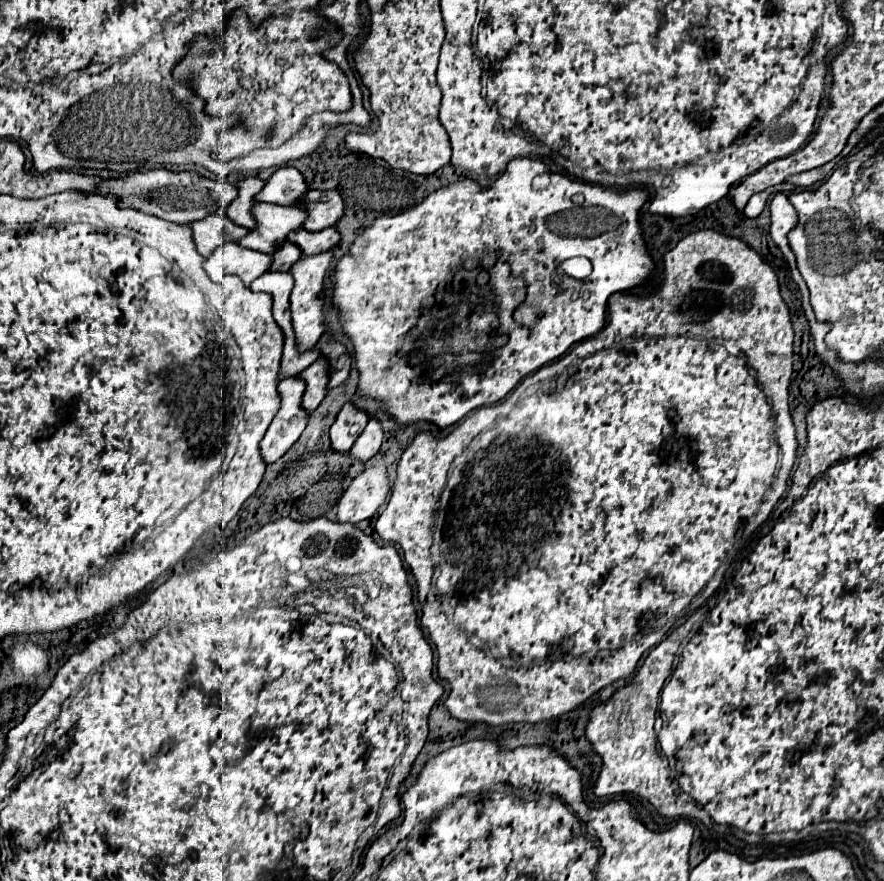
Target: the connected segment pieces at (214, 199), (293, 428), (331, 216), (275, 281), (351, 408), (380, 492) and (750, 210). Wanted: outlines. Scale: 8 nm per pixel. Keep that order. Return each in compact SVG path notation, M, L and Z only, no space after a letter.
M166 168L148 170L148 172L134 172L120 178L110 178L100 184L100 188L90 190L90 194L100 196L116 196L120 208L136 208L144 214L160 216L162 220L176 222L176 224L190 224L202 220L208 214L226 208L238 194L234 184L222 184L216 180L202 178L196 172L170 172Z
M298 376L286 378L280 382L280 410L274 416L268 432L260 440L260 456L266 464L276 462L288 452L288 448L300 438L308 422L308 412L300 406L304 394L304 380Z
M310 190L304 194L304 204L300 208L306 212L306 220L302 226L310 232L334 226L336 220L344 214L344 204L336 190L334 192Z
M266 272L264 276L256 278L250 284L250 290L252 292L268 292L268 294L272 294L274 306L290 308L288 296L290 296L292 284L294 284L294 280L292 280L290 272Z
M346 404L340 410L336 422L330 428L330 446L332 446L332 450L338 452L338 454L350 452L352 444L356 442L356 438L364 430L364 424L368 424L366 412L358 410L354 404Z
M376 454L338 500L338 522L358 524L366 518L372 518L378 506L384 502L388 490L384 460L380 454Z
M782 186L768 188L768 190L764 190L764 192L756 194L756 196L752 196L752 198L750 198L750 202L748 202L748 206L744 208L744 214L746 214L748 218L756 218L756 216L760 216L760 212L764 210L764 206L766 206L768 198L770 198L772 194L776 194L776 192L782 192Z

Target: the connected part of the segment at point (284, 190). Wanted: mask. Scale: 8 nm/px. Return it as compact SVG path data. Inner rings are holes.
M278 168L256 194L256 202L270 202L280 206L292 206L308 190L302 174L296 168Z

